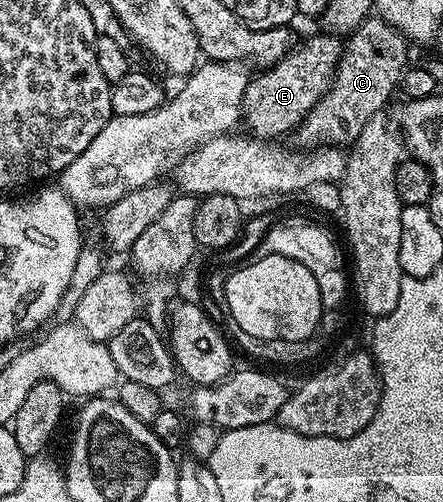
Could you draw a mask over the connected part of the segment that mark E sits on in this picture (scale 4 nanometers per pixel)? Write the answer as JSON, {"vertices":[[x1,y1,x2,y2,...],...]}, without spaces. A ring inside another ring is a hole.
{"vertices":[[324,35,326,37,312,37,309,39,305,45,297,44,295,48,293,48,288,54,283,57,281,61,277,61,275,65,265,68,263,71,257,72,260,73,251,78,248,83,248,87,244,92,244,108,242,110,242,121,243,124,246,126,248,124,247,132,249,134,255,135,257,138,260,139,280,139,276,137,280,137,283,133,291,134,297,126,304,121,304,116,307,115,309,111,314,108,314,106,318,103,318,99,322,99,322,95,328,88,332,85,332,79,336,75,336,68,338,67,338,63,340,62,340,57,342,54,342,41,339,36,336,35]]}

